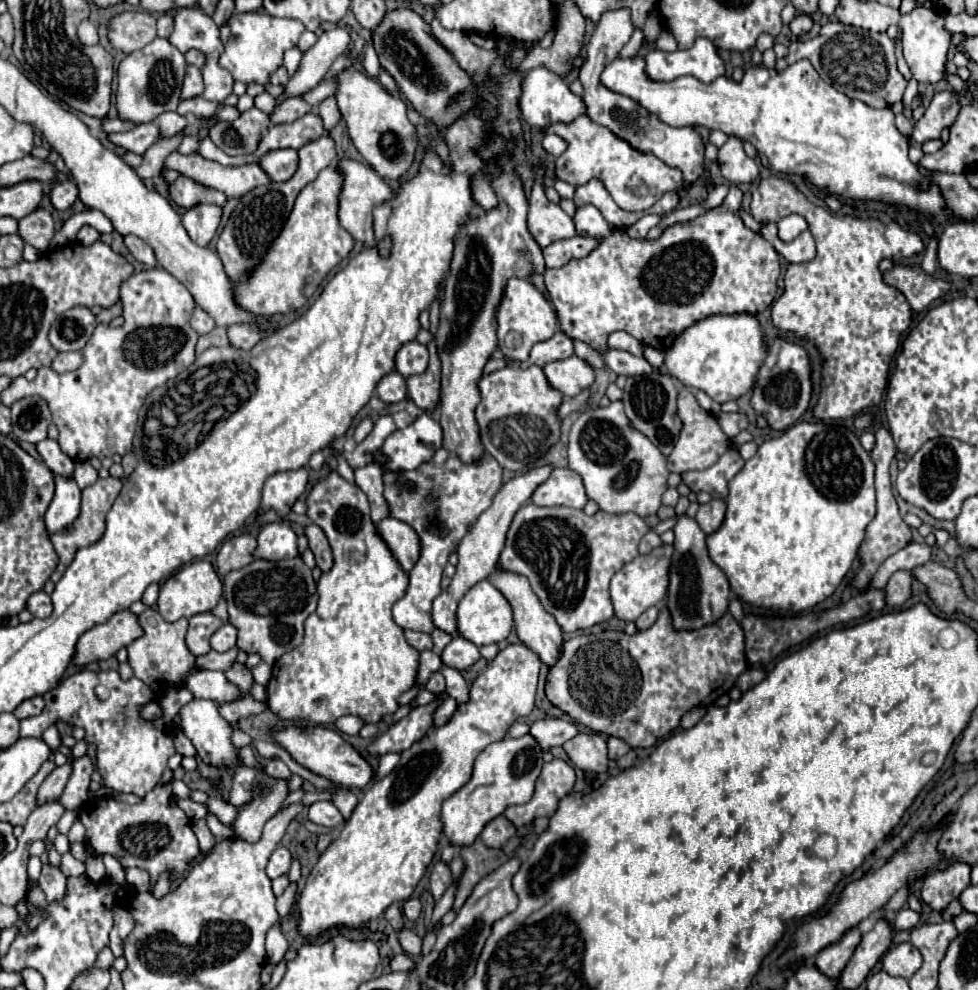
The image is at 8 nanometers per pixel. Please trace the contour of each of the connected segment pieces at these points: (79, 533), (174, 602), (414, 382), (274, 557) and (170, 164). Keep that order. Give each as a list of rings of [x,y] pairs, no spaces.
[[[107,477],[107,479],[97,479],[97,483],[95,483],[95,485],[91,485],[91,487],[83,489],[81,515],[77,517],[77,523],[73,523],[73,527],[69,527],[69,529],[65,529],[65,531],[61,531],[61,533],[57,533],[57,535],[53,535],[53,537],[51,537],[51,541],[53,541],[53,545],[55,545],[55,551],[57,551],[57,555],[59,555],[59,565],[57,565],[57,569],[55,569],[53,577],[51,577],[51,581],[53,581],[53,583],[57,583],[57,581],[61,579],[63,571],[65,571],[65,569],[67,569],[67,565],[73,561],[73,555],[77,553],[77,549],[93,545],[93,543],[103,535],[103,531],[105,531],[105,515],[107,515],[109,507],[113,505],[115,497],[119,495],[121,487],[123,487],[123,485],[121,485],[121,481],[119,481],[119,479]]]
[[[193,561],[161,585],[159,599],[157,599],[157,611],[161,613],[161,617],[165,621],[173,623],[173,621],[179,621],[183,617],[189,619],[197,613],[213,611],[213,607],[219,603],[221,595],[223,595],[223,583],[221,583],[219,575],[215,573],[213,565],[209,561]]]
[[[435,343],[429,345],[429,367],[421,375],[407,377],[407,391],[409,397],[415,401],[417,407],[423,411],[435,411],[439,405],[439,387],[441,387],[441,365],[435,351]]]
[[[273,521],[265,525],[257,537],[257,559],[269,559],[269,561],[281,561],[291,559],[299,555],[297,549],[297,535],[285,521]]]
[[[171,153],[165,159],[167,169],[175,169],[185,177],[201,181],[203,185],[227,193],[227,197],[241,197],[251,189],[269,183],[271,179],[265,171],[257,165],[243,165],[243,167],[223,167],[215,161],[207,161],[201,155],[181,155]]]

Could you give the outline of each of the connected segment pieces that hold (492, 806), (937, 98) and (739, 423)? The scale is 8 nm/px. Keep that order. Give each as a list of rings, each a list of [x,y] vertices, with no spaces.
[[[523,735],[519,739],[505,737],[497,743],[485,747],[485,751],[475,759],[473,775],[459,791],[455,791],[441,809],[443,833],[453,845],[471,845],[481,833],[485,823],[501,815],[509,805],[523,805],[533,797],[535,781],[543,767],[543,749],[533,735]]]
[[[951,91],[935,93],[925,115],[915,123],[911,139],[917,143],[925,143],[929,139],[939,139],[943,127],[951,127],[959,111],[959,99],[951,95]]]
[[[717,413],[717,421],[721,425],[721,429],[725,431],[727,437],[735,437],[739,431],[747,429],[749,421],[745,413]]]

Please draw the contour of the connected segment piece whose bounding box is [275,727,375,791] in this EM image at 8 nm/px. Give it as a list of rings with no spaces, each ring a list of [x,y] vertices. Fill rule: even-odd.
[[[289,727],[289,729],[283,729],[275,735],[275,741],[279,741],[289,753],[291,757],[303,765],[305,769],[337,783],[337,785],[343,785],[347,789],[365,789],[371,779],[373,779],[373,769],[371,765],[333,729],[325,729],[325,727],[315,727],[313,733],[309,733],[309,727],[307,729],[301,729],[301,727]]]

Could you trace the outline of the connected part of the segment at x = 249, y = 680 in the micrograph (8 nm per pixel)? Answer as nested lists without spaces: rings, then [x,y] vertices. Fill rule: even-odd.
[[[233,661],[233,665],[225,671],[225,677],[239,689],[241,697],[247,695],[249,689],[253,687],[253,683],[255,683],[251,669],[245,663],[239,663],[239,661]]]

